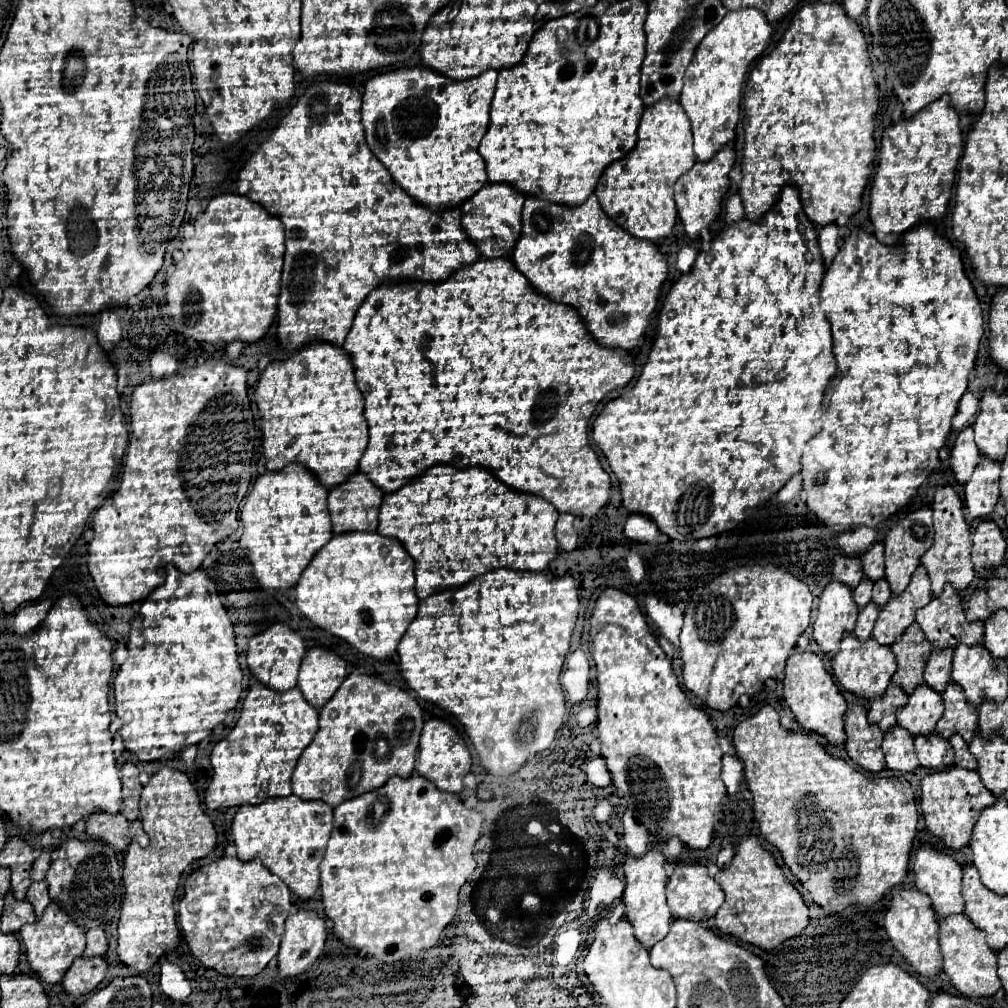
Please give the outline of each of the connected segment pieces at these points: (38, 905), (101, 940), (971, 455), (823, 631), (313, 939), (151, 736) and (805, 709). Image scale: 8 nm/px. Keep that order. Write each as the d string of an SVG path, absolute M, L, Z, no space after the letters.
M36 882L36 884L32 884L32 886L30 886L30 890L28 890L26 900L32 904L36 918L40 918L40 916L42 916L42 912L46 910L46 906L50 904L46 882Z
M102 928L96 930L88 930L86 932L86 950L84 950L84 958L94 958L94 956L104 956L108 948L106 936Z
M964 428L958 434L956 446L954 446L952 456L950 456L950 468L956 476L956 482L966 484L972 478L972 472L974 472L978 462L980 462L980 452L976 450L972 428Z
M832 580L820 596L818 616L814 622L814 640L818 642L820 652L834 656L840 650L844 634L854 632L856 618L858 606L852 598L852 590Z
M298 910L286 920L278 952L278 970L282 978L304 974L322 954L326 942L326 924L316 912Z
M172 566L172 570L168 570L166 574L166 582L156 588L148 600L142 604L138 616L132 622L132 630L130 630L130 640L128 640L128 652L130 656L126 658L126 662L120 666L116 680L114 680L114 712L116 716L122 720L122 728L120 728L120 736L126 744L126 750L134 752L138 756L140 762L166 762L170 760L168 756L176 756L180 752L184 752L188 746L192 744L200 744L206 736L210 736L210 732L222 724L226 720L226 714L230 710L236 710L240 694L242 694L242 670L238 664L238 652L236 652L236 642L234 642L234 626L228 618L226 608L220 602L218 590L214 586L214 582L206 576L204 570L194 570L192 574L182 574L180 570L176 570Z
M792 654L786 662L786 676L784 676L784 700L790 706L796 722L806 732L816 732L826 738L832 746L842 746L846 742L844 734L844 712L846 712L846 700L838 692L832 676L826 672L822 660L812 654Z

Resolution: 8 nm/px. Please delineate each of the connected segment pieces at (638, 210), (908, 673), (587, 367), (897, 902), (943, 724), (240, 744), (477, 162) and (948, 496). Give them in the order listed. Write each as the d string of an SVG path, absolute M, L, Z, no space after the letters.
M658 102L656 106L652 106L652 110L644 110L644 116L638 128L636 148L622 160L610 164L600 176L598 186L596 186L598 202L602 210L608 214L608 218L612 218L628 234L656 244L658 240L668 238L676 224L676 204L674 204L674 194L672 194L674 184L694 164L696 164L696 158L692 150L692 130L690 130L690 122L688 122L684 108L678 102Z
M914 622L892 646L892 650L898 664L894 682L910 696L920 684L924 684L924 666L932 654L932 644L924 638L924 632Z
M478 260L476 264L458 270L450 280L440 284L412 282L412 286L408 286L392 282L378 286L376 290L372 290L372 294L368 294L366 302L356 312L352 330L348 332L342 350L352 358L356 384L366 400L364 418L370 428L370 442L360 460L360 472L364 472L370 482L386 494L400 490L436 464L448 464L456 470L472 466L486 468L508 488L516 492L528 492L552 502L552 506L560 514L566 512L580 518L592 518L608 502L610 476L604 472L596 452L588 444L588 422L594 416L598 402L602 402L608 392L628 386L628 382L634 378L632 354L626 350L608 350L594 342L576 310L564 304L556 304L542 294L536 294L530 282L516 270L514 264L510 264L510 260Z
M898 886L896 890L892 890L892 900L884 918L884 928L894 948L904 956L908 964L912 964L916 974L934 978L942 972L942 954L938 946L938 920L926 894L922 894L918 888L906 886Z
M954 682L948 684L942 698L944 698L946 708L944 708L942 720L938 720L938 724L936 724L936 732L946 740L952 734L960 734L970 744L978 730L976 708L972 708L972 706L968 706L968 702L964 702L964 692Z
M254 684L248 690L248 696L242 702L242 706L244 708L240 712L240 720L230 730L228 738L218 742L210 754L214 776L204 796L204 804L208 810L222 810L222 808L234 808L244 804L262 804L268 798L290 796L292 794L290 778L296 768L296 762L318 730L318 710L302 698L298 688L292 688L288 692L274 692L268 690L266 686Z
M414 66L398 68L366 82L362 98L362 126L366 132L366 144L388 168L392 180L420 206L434 212L456 208L488 182L484 160L478 154L478 144L490 124L490 102L496 90L496 76L496 70L488 70L480 74L480 78L452 82L434 70Z
M938 486L936 494L934 494L932 510L934 510L934 530L936 530L936 536L934 536L932 548L920 558L920 564L928 572L934 596L942 594L944 584L952 584L956 592L962 592L976 578L976 572L972 570L972 562L970 562L970 554L972 554L970 526L968 526L968 522L964 518L962 500L958 498L958 494L954 492L952 486Z

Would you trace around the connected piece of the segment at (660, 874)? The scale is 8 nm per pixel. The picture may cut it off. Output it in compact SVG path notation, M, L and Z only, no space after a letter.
M650 850L642 858L626 856L624 862L624 874L626 874L626 888L624 888L624 906L626 906L626 920L634 926L634 936L644 948L652 948L656 942L660 942L672 924L672 916L666 904L666 882L668 872L664 870L666 858L660 850Z

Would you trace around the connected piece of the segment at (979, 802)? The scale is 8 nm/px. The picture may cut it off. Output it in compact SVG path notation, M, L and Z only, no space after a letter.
M952 766L948 770L938 770L928 774L922 780L922 796L920 796L920 808L926 822L926 828L930 834L934 834L942 844L950 850L962 850L970 844L972 828L980 816L980 810L992 806L996 796L988 792L988 788L982 784L978 772L964 770L958 766Z

